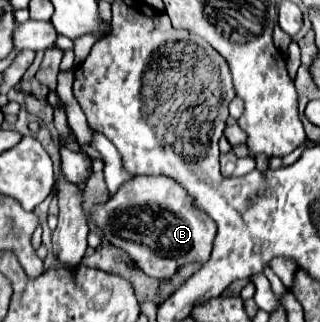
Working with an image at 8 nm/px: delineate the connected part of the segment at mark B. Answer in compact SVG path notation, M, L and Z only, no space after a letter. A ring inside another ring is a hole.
M137 176L133 182L125 184L111 200L107 200L105 206L95 208L95 222L105 234L105 240L129 252L133 262L147 276L153 276L153 278L169 278L183 264L189 264L189 262L205 264L209 260L213 240L215 240L215 230L213 228L203 230L203 216L207 214L195 208L191 196L187 196L187 190L181 184L175 184L175 180L167 176Z

